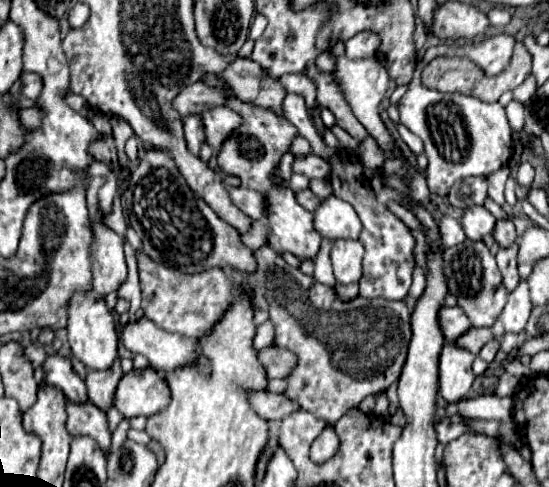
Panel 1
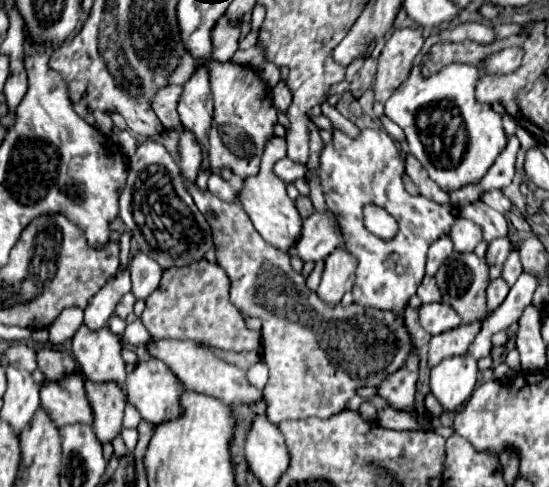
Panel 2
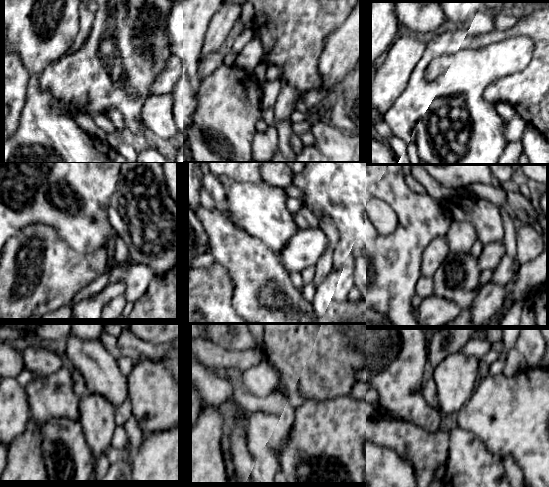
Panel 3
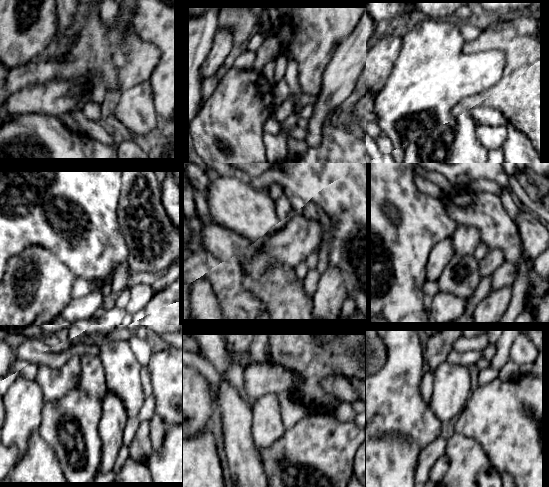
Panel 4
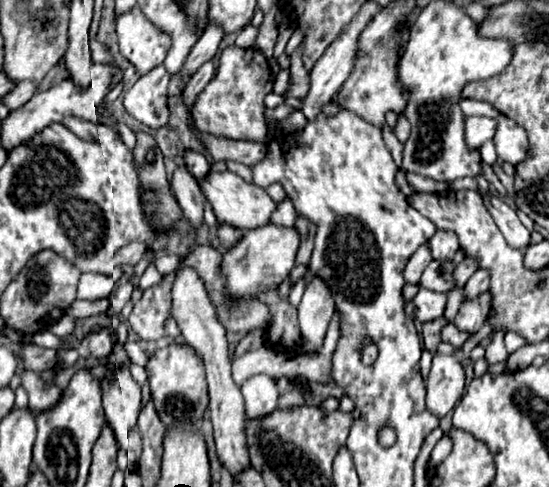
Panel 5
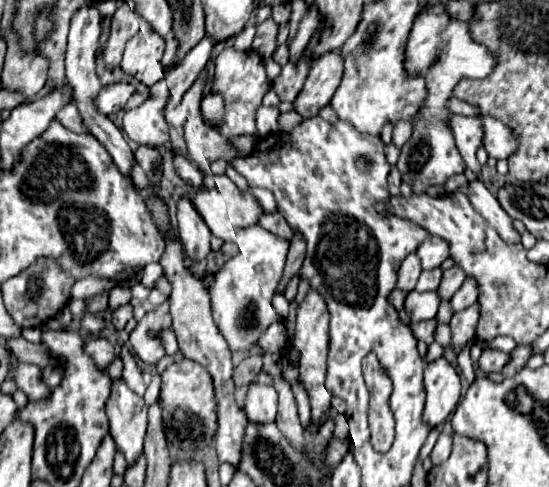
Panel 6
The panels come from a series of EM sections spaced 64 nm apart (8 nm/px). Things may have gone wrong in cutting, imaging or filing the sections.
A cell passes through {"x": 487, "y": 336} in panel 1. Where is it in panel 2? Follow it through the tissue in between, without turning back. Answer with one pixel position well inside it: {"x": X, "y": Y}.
{"x": 455, "y": 343}

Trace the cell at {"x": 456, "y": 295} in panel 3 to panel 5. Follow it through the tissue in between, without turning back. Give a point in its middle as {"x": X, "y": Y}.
{"x": 441, "y": 276}

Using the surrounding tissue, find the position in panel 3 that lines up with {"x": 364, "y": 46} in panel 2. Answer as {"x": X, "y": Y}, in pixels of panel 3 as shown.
{"x": 352, "y": 53}

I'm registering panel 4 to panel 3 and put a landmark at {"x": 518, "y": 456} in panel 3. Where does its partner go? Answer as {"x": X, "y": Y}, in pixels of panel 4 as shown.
{"x": 515, "y": 462}

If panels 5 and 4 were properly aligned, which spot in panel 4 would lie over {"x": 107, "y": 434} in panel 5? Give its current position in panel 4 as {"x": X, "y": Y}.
{"x": 112, "y": 414}

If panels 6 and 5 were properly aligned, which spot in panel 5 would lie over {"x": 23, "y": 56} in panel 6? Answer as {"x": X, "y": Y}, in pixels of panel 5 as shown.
{"x": 21, "y": 58}

